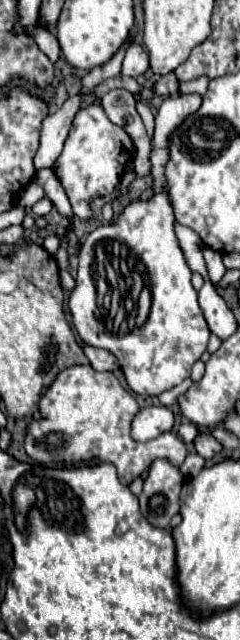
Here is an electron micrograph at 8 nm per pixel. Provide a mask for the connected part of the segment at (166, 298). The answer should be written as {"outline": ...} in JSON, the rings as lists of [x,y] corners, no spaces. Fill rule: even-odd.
{"outline":[[[177,95],[167,97],[155,115],[155,133],[151,139],[151,197],[133,199],[123,213],[109,225],[97,227],[81,245],[79,251],[79,273],[75,289],[69,295],[69,311],[73,315],[73,325],[85,345],[101,347],[111,351],[125,373],[129,387],[139,395],[161,395],[163,391],[179,385],[191,375],[191,365],[205,353],[209,341],[209,327],[197,303],[197,291],[191,285],[191,269],[179,247],[175,235],[175,211],[171,207],[171,195],[167,187],[167,143],[171,141],[171,131],[201,107],[199,95]],[[101,239],[129,239],[129,247],[141,257],[151,279],[153,305],[147,321],[131,333],[119,335],[107,329],[97,307],[97,287],[91,275],[91,265],[95,261],[95,247]]]}

